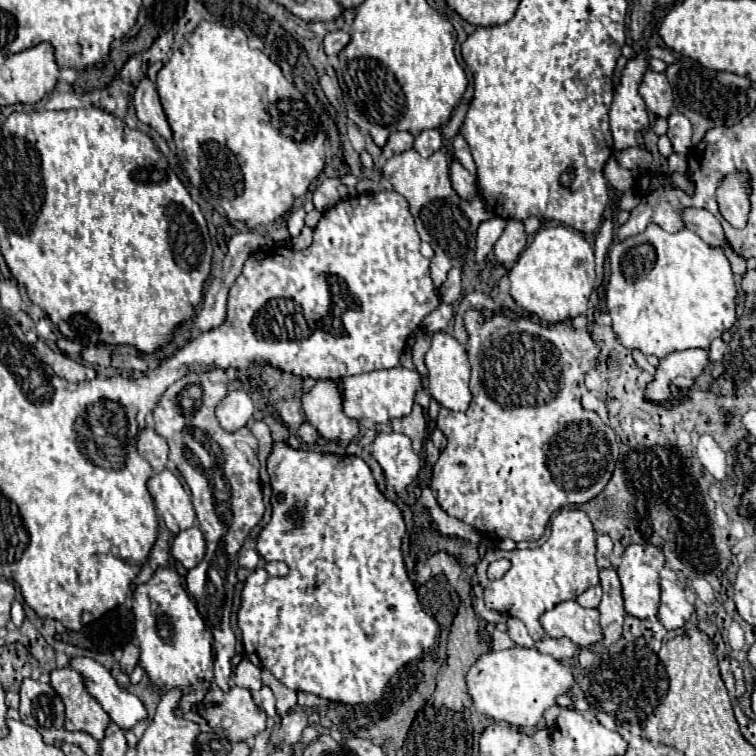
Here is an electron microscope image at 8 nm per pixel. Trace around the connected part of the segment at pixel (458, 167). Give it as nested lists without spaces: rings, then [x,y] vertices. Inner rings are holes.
[[[453,157],[451,161],[451,183],[453,183],[453,189],[459,193],[459,197],[463,199],[471,199],[475,195],[475,189],[477,189],[477,181],[475,177]]]

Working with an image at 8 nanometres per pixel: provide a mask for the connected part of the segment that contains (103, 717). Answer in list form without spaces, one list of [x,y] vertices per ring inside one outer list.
[[[69,667],[53,669],[51,687],[57,691],[65,705],[65,729],[85,731],[95,739],[103,739],[111,719],[103,707],[85,691],[79,673]]]

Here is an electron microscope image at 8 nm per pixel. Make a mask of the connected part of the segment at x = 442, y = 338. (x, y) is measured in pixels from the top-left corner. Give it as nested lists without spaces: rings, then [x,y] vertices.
[[[433,333],[431,349],[425,355],[427,365],[427,389],[431,397],[445,409],[451,411],[463,411],[469,407],[471,393],[469,393],[469,359],[463,345],[459,345],[449,333]]]

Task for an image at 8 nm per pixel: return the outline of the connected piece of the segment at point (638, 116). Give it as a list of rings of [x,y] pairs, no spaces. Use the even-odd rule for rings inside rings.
[[[637,53],[633,59],[627,61],[621,85],[615,89],[615,101],[609,113],[615,151],[637,147],[637,131],[649,125],[645,101],[639,95],[639,85],[645,71],[647,71],[647,55]]]

